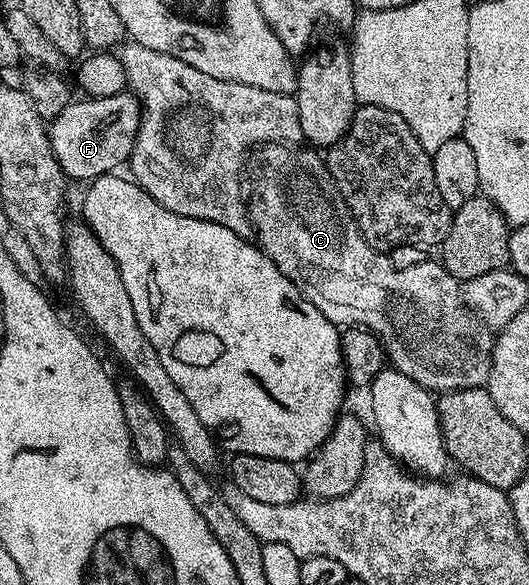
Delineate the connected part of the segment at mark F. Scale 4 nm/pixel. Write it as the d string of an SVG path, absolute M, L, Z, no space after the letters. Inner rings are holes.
M123 90L108 98L75 99L54 120L49 121L48 135L52 154L63 173L71 181L89 182L97 176L109 176L127 163L138 127L142 121L141 107L129 91Z

